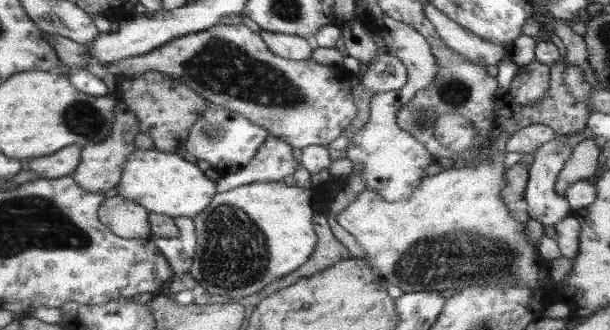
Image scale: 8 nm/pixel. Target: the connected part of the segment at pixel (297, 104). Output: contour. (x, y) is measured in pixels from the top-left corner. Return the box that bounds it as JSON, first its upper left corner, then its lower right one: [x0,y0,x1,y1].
[100,23,359,149]

